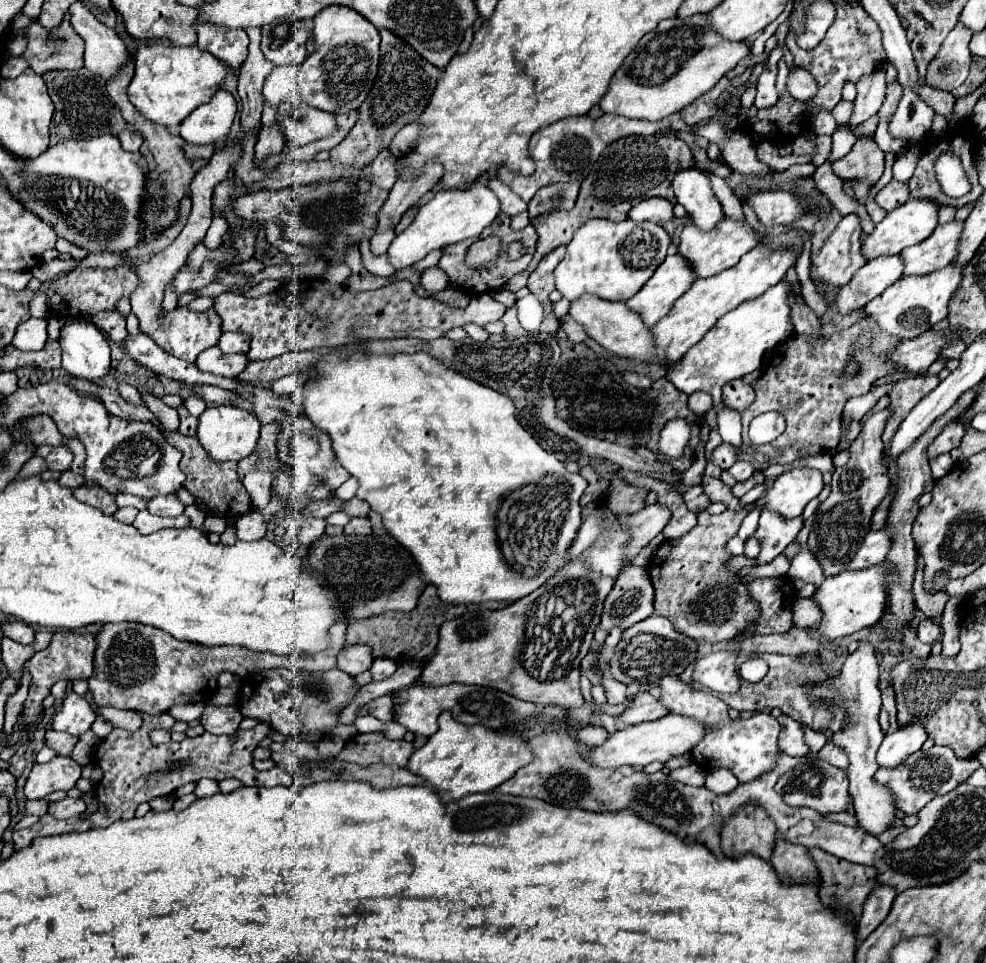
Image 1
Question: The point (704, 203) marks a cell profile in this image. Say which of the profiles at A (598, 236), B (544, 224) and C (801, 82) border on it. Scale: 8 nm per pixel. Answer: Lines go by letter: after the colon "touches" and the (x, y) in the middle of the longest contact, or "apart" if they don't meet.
A: apart
B: touches (673, 177)
C: apart

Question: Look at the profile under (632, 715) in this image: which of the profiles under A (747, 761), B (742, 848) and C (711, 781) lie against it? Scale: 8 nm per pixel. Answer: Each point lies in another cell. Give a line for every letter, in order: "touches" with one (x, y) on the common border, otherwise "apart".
A: touches (664, 705)
B: apart
C: apart

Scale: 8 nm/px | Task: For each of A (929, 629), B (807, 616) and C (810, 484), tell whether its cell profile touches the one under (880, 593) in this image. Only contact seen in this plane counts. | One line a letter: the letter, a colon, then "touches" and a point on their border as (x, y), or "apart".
A: apart
B: touches (820, 611)
C: apart

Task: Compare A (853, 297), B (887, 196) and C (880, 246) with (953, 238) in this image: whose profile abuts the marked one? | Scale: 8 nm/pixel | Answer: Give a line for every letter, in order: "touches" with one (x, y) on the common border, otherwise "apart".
A: touches (904, 262)
B: apart
C: touches (921, 241)

